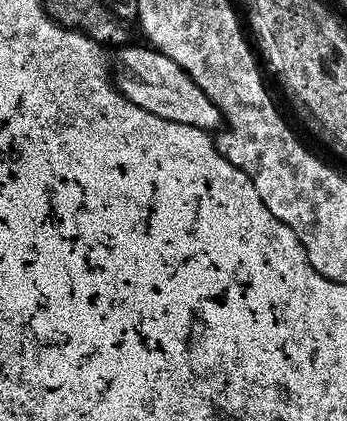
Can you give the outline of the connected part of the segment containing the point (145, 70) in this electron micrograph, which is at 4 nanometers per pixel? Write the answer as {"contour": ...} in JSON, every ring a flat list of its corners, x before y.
{"contour":[[150,45,131,46,118,48,114,52,115,59,113,55,113,82,130,103,165,121,193,125,208,133,214,132,220,126,221,116,217,105,213,105,213,101,205,97,201,85,197,85,197,81,193,81,193,77,189,77,189,73,185,73,185,69,177,65,177,61,165,57]]}

